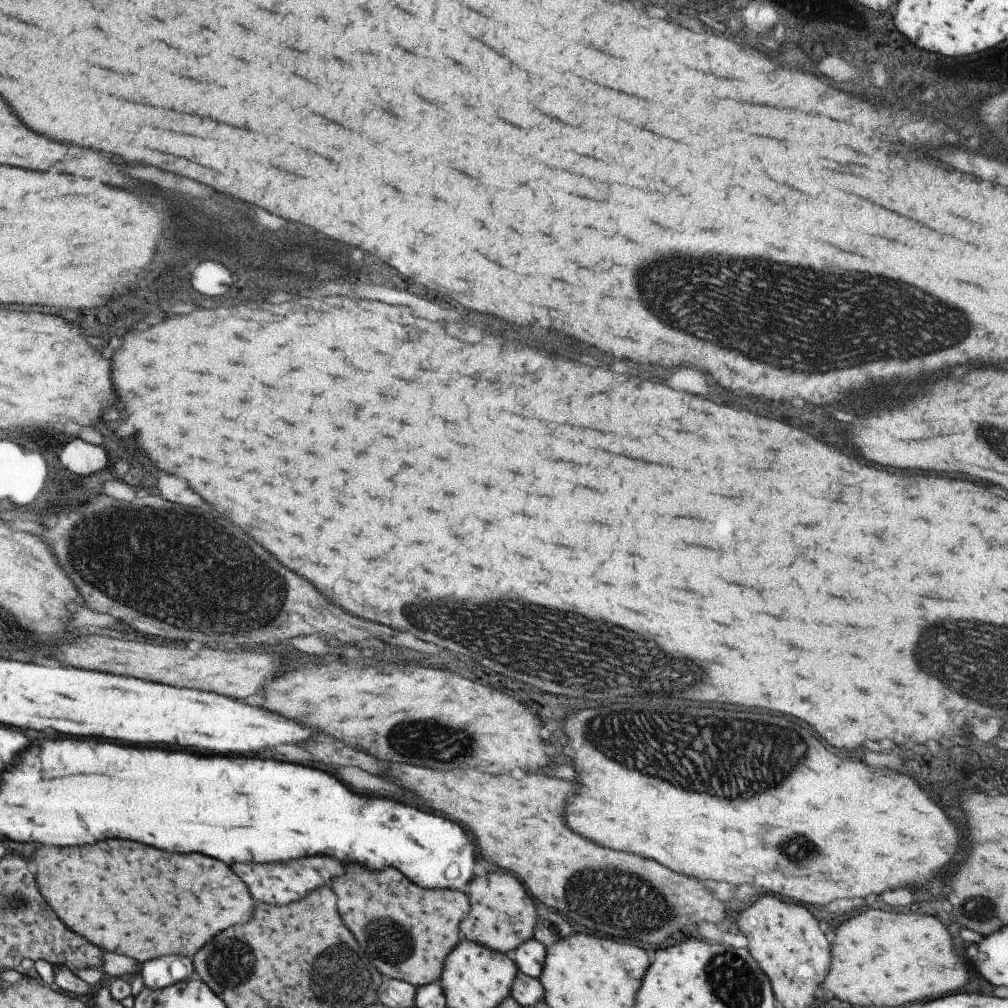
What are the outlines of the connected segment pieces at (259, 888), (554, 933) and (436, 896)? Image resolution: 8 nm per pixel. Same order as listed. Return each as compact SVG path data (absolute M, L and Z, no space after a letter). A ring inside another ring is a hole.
M305 860L289 862L287 866L283 866L283 864L231 864L231 870L235 870L235 874L241 878L241 882L247 886L249 894L257 902L261 900L267 904L287 904L287 902L303 898L307 892L311 892L323 884L327 884L331 876L343 874L341 864L337 864L335 860L327 860L327 864L319 866L319 868L311 866L309 862L313 862L313 860L307 860L307 866L305 866Z
M537 908L538 916L533 928L532 938L537 939L544 947L551 946L553 942L559 942L565 936L571 936L573 930L571 926L557 914L551 912L549 908Z
M359 866L345 868L343 880L331 886L337 896L337 912L363 952L371 956L373 948L373 966L383 976L401 978L413 986L437 981L445 956L459 940L459 920L469 912L467 896L451 890L423 890L393 868L375 874ZM387 958L397 960L387 962Z

